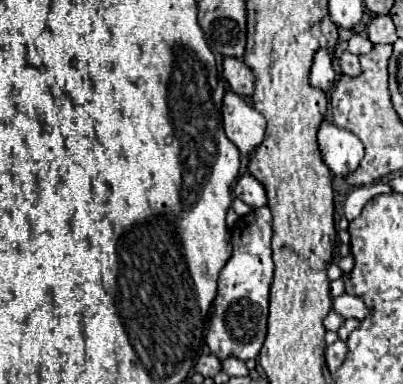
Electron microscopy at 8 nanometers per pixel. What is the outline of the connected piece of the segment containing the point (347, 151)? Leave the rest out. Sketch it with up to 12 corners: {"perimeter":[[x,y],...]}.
{"perimeter":[[324,120],[318,146],[334,176],[346,178],[364,156],[360,138]]}

